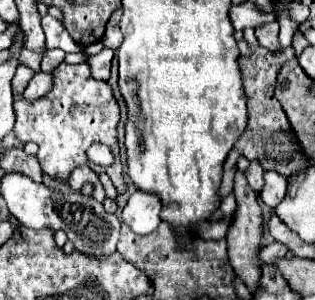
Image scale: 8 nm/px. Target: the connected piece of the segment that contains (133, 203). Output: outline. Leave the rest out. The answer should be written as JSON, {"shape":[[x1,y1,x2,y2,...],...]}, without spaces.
{"shape":[[145,190,133,192,123,208,123,222,135,234,151,234,161,222,161,200,157,194,147,194]]}

